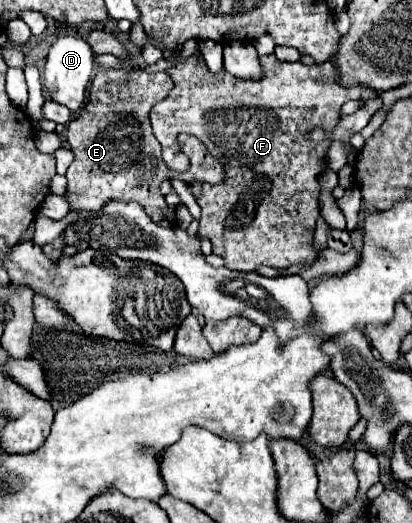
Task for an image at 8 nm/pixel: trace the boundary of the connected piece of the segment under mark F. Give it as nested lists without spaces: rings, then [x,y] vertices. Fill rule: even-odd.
[[[134,23],[128,31],[128,39],[142,49],[144,45],[154,45],[162,51],[164,59],[172,61],[172,67],[166,71],[170,79],[174,81],[174,89],[170,95],[152,107],[150,121],[156,139],[162,145],[162,159],[172,170],[185,172],[190,167],[189,159],[178,151],[176,137],[178,133],[192,133],[194,137],[200,137],[200,141],[206,145],[208,153],[218,157],[224,165],[224,181],[220,185],[210,183],[198,183],[194,181],[190,191],[196,195],[196,203],[202,209],[200,217],[200,231],[198,235],[208,237],[212,241],[212,253],[220,255],[224,259],[224,265],[234,271],[256,271],[260,265],[270,267],[288,267],[292,263],[310,265],[316,261],[318,253],[314,251],[314,225],[320,217],[318,209],[318,195],[320,195],[320,183],[318,177],[326,169],[326,153],[328,153],[329,139],[315,144],[308,138],[308,133],[316,127],[322,127],[326,133],[330,133],[336,127],[340,107],[350,99],[372,99],[376,97],[376,91],[364,89],[364,87],[340,87],[336,83],[336,69],[330,61],[316,63],[316,65],[302,65],[296,63],[280,63],[276,55],[264,55],[260,57],[262,65],[262,77],[256,81],[242,81],[238,77],[232,77],[226,69],[220,73],[212,73],[206,67],[206,61],[196,51],[190,57],[180,55],[180,47],[166,49],[162,43],[150,39],[142,25]],[[258,179],[270,179],[272,187],[252,187]]]

